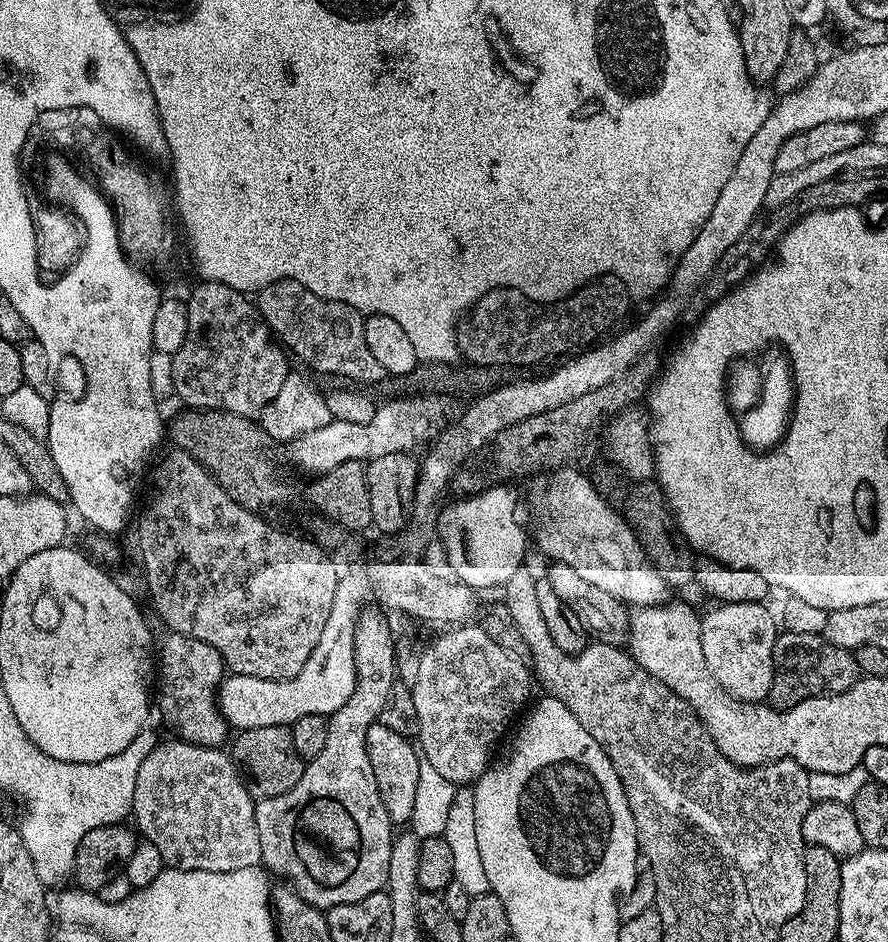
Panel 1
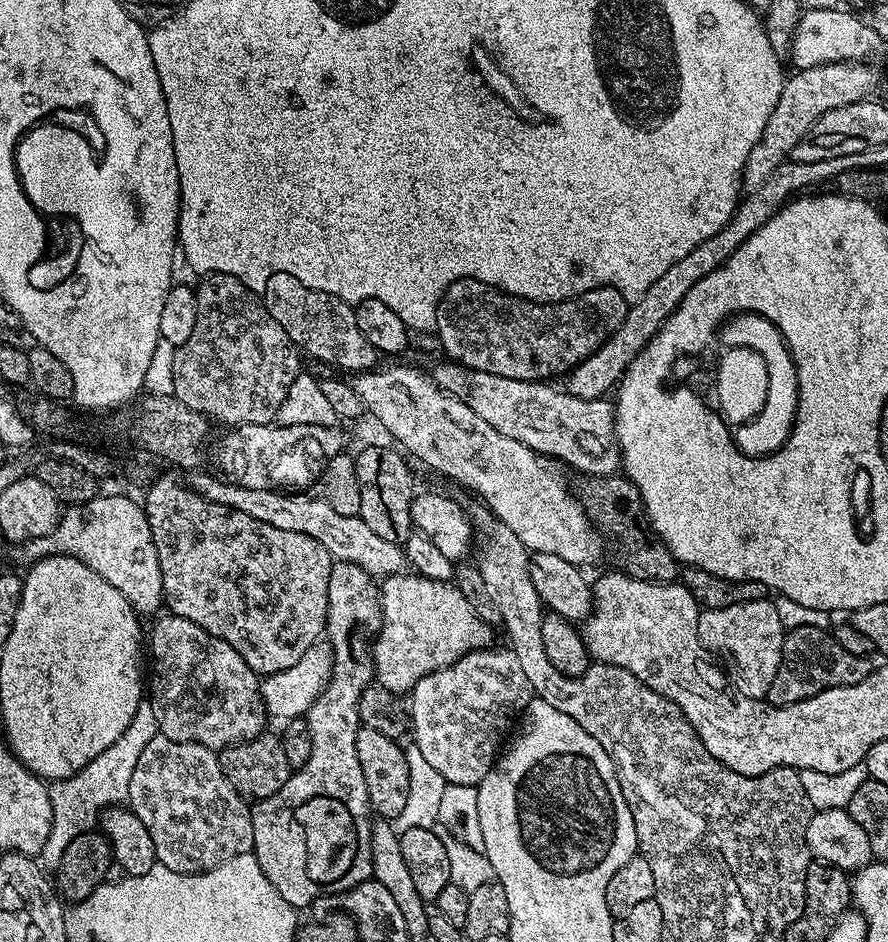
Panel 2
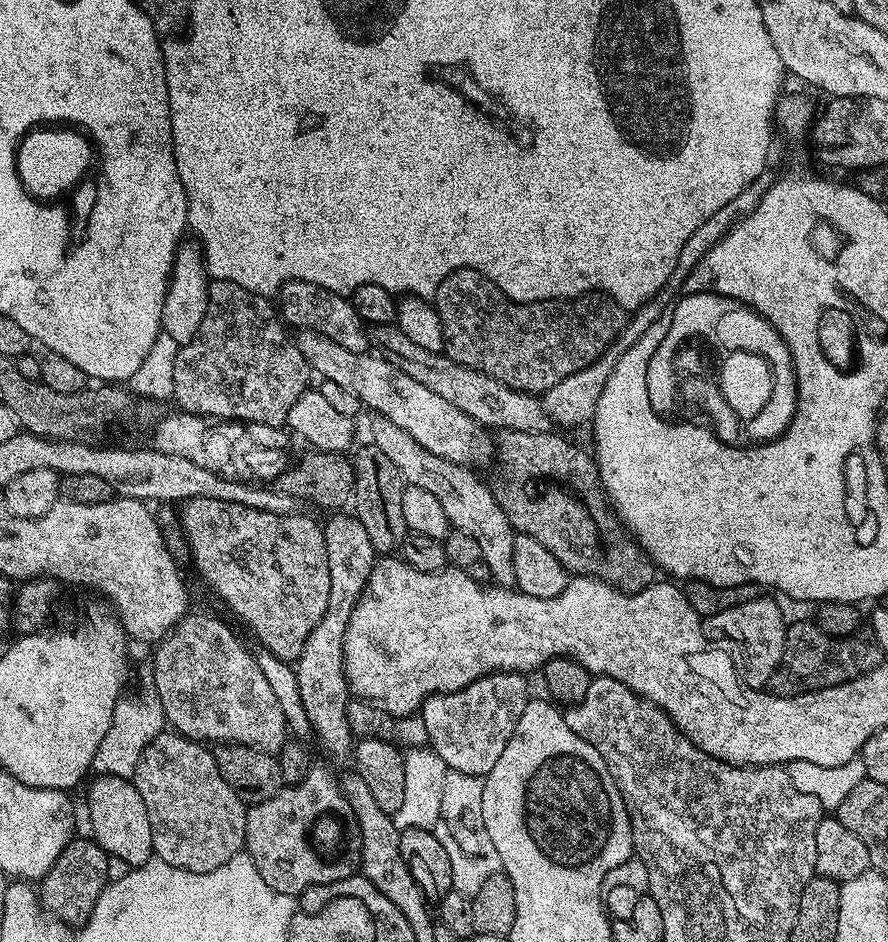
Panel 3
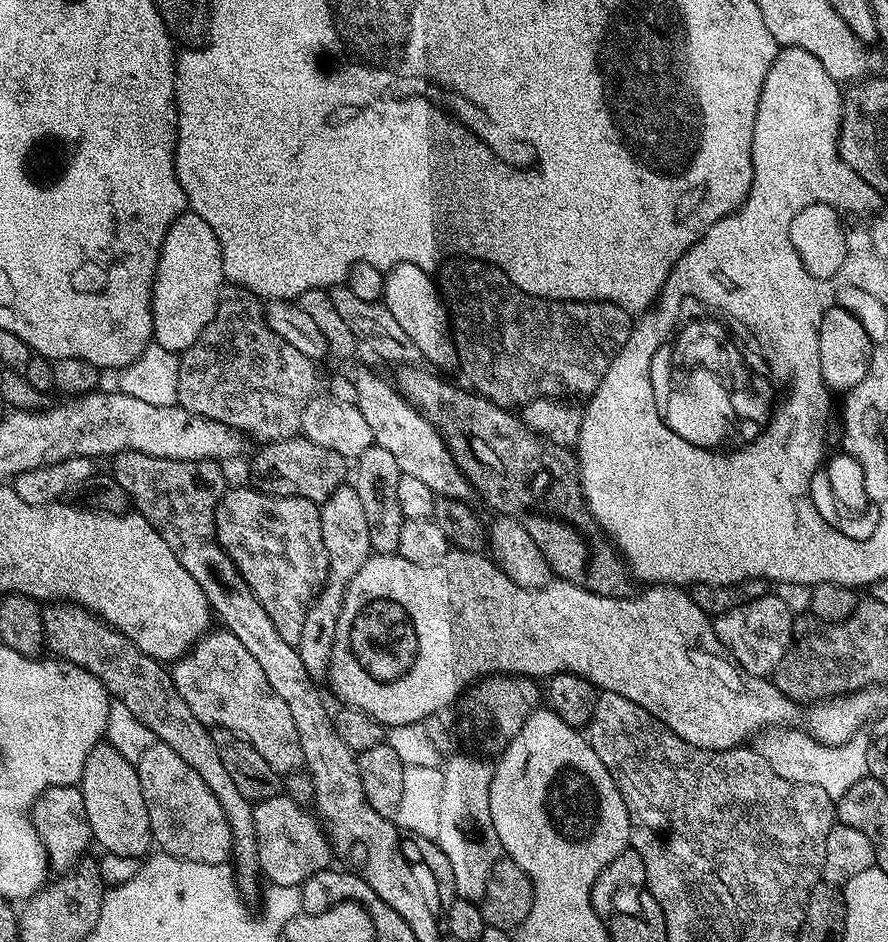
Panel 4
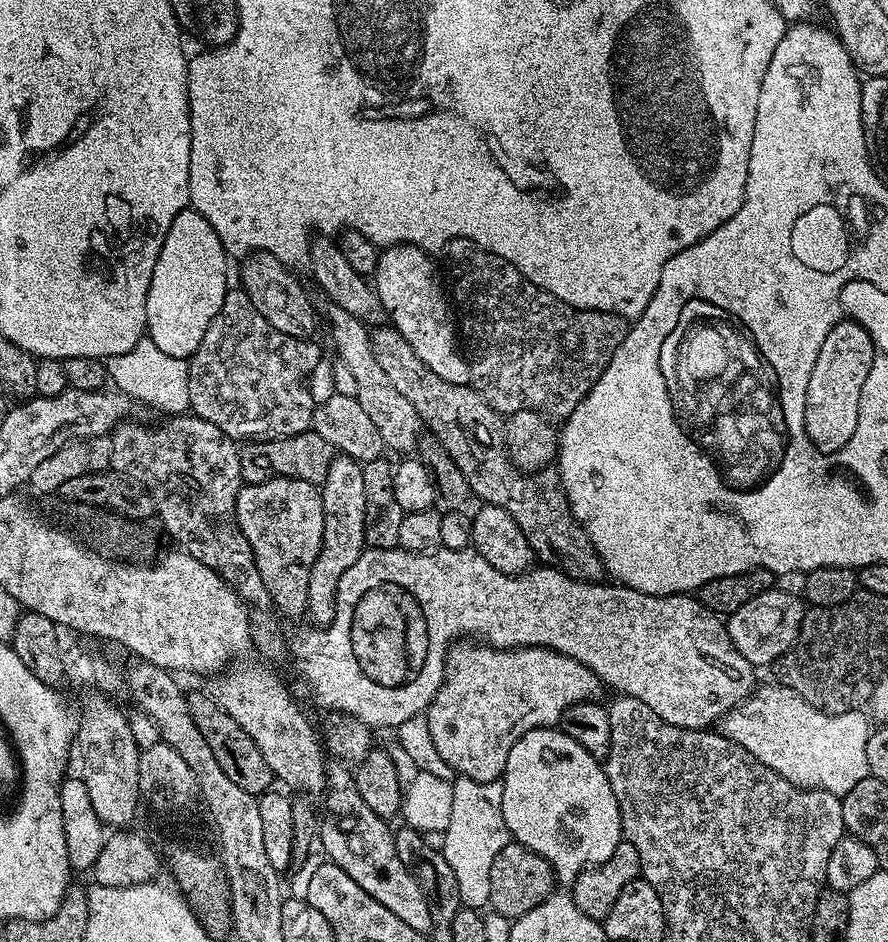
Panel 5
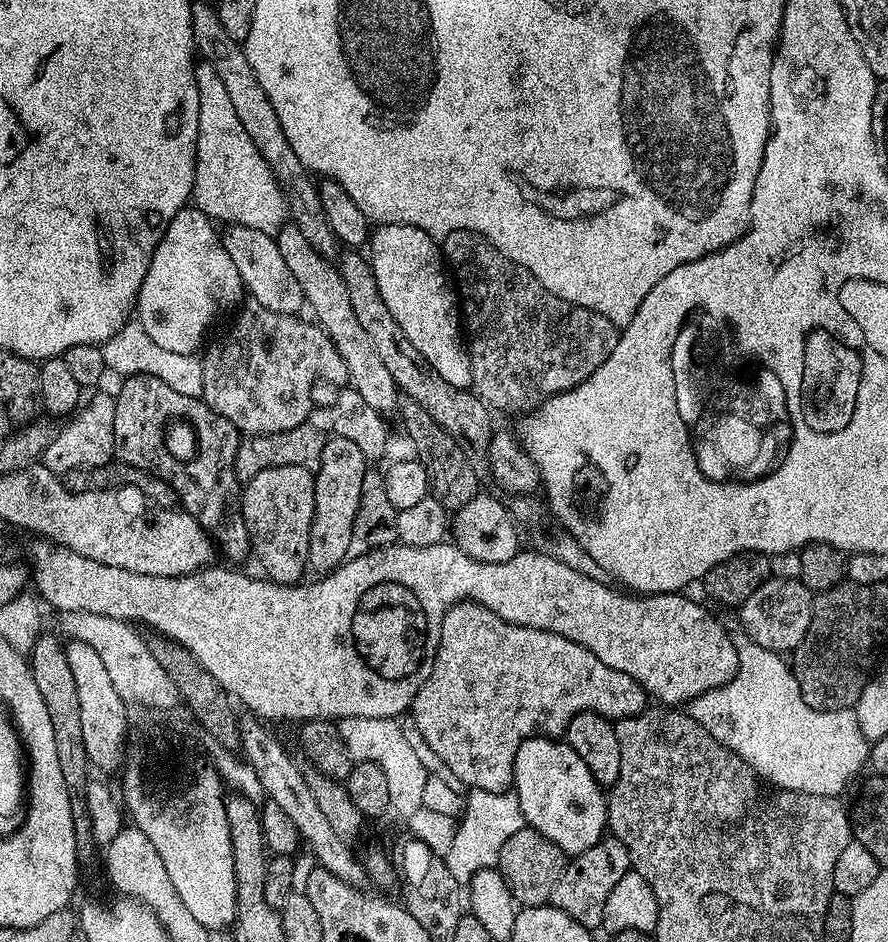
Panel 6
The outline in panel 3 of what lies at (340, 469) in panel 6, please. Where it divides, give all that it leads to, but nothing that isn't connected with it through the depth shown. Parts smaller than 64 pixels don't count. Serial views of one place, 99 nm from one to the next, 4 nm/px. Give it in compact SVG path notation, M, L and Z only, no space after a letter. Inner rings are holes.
M344 514L333 515L336 517L323 525L326 558L330 562L330 602L326 602L322 622L310 630L310 638L306 638L306 646L302 646L302 654L294 661L306 716L310 718L313 733L317 737L320 735L321 742L328 747L332 756L344 756L347 752L349 755L354 748L354 737L348 721L350 693L344 673L344 639L346 626L350 626L350 614L354 614L354 606L364 592L372 567L378 559L376 547L370 542L370 534L366 534L366 526L362 526L355 515L340 515Z

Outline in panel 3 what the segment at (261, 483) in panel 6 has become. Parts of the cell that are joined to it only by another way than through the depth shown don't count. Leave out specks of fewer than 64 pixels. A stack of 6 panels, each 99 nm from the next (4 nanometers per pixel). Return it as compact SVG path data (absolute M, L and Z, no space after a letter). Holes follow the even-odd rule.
M194 498L183 501L178 524L188 542L191 563L196 563L200 576L220 596L224 604L260 639L260 648L285 662L294 662L310 638L310 630L322 622L326 602L330 602L330 562L326 558L326 542L321 521L300 516L299 511L274 514L240 506L238 502L222 502L218 498Z

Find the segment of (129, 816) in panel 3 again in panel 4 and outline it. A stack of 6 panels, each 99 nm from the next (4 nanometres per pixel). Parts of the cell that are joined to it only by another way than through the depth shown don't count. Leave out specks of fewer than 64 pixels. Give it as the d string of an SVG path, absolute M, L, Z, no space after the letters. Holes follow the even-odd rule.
M101 742L96 745L94 750L90 750L78 787L82 794L82 802L86 802L86 818L90 822L92 839L97 845L101 844L104 852L137 858L149 855L154 841L150 830L150 818L146 814L146 798L142 798L142 782L138 778L133 761L122 758L122 754L118 754L118 750L114 750L112 744Z

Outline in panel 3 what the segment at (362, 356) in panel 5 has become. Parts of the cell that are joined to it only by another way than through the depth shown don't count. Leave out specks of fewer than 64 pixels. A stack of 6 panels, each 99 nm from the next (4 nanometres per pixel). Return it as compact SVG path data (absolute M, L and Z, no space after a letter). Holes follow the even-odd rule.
M383 418L373 419L371 443L394 466L398 466L398 474L402 474L405 484L422 486L422 490L434 494L438 502L442 502L442 510L446 510L446 518L449 525L455 531L470 534L474 542L482 550L482 558L488 567L488 575L497 585L515 585L514 578L514 542L517 533L512 523L506 518L502 506L496 501L496 493L479 480L475 471L469 470L463 464L455 464L446 458L440 458L438 454L432 454L426 450L426 446L418 446L402 426L394 426L394 422Z

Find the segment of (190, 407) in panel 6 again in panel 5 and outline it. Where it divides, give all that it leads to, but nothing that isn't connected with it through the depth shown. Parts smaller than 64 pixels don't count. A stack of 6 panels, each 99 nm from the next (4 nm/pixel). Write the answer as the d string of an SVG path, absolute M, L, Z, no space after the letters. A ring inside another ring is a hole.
M191 414L169 415L166 420L168 421L165 424L160 424L157 428L147 428L144 424L121 423L111 433L111 471L145 489L152 498L158 520L164 523L169 538L176 543L173 545L179 551L198 558L202 566L210 566L210 570L221 576L238 593L241 600L250 606L250 619L254 625L254 648L270 660L280 660L284 656L284 634L275 620L277 617L273 612L274 605L266 590L266 582L262 582L262 574L258 574L250 544L246 542L246 536L242 534L236 521L236 499L242 487L240 448L237 441L232 440L213 423Z

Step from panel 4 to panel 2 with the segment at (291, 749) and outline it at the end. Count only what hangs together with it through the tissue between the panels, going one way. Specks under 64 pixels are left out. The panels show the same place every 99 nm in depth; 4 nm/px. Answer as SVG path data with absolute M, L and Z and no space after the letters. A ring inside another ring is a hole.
M164 614L158 619L148 637L151 672L148 703L157 719L159 735L171 741L206 746L215 752L263 735L268 715L260 692L262 682L256 672L247 666L246 660L224 639L209 634L189 619L178 618L174 614Z

